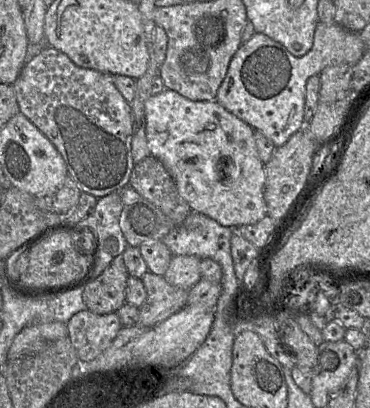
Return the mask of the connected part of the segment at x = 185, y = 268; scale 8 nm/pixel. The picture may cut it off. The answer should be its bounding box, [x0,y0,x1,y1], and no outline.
[163,255,202,290]

